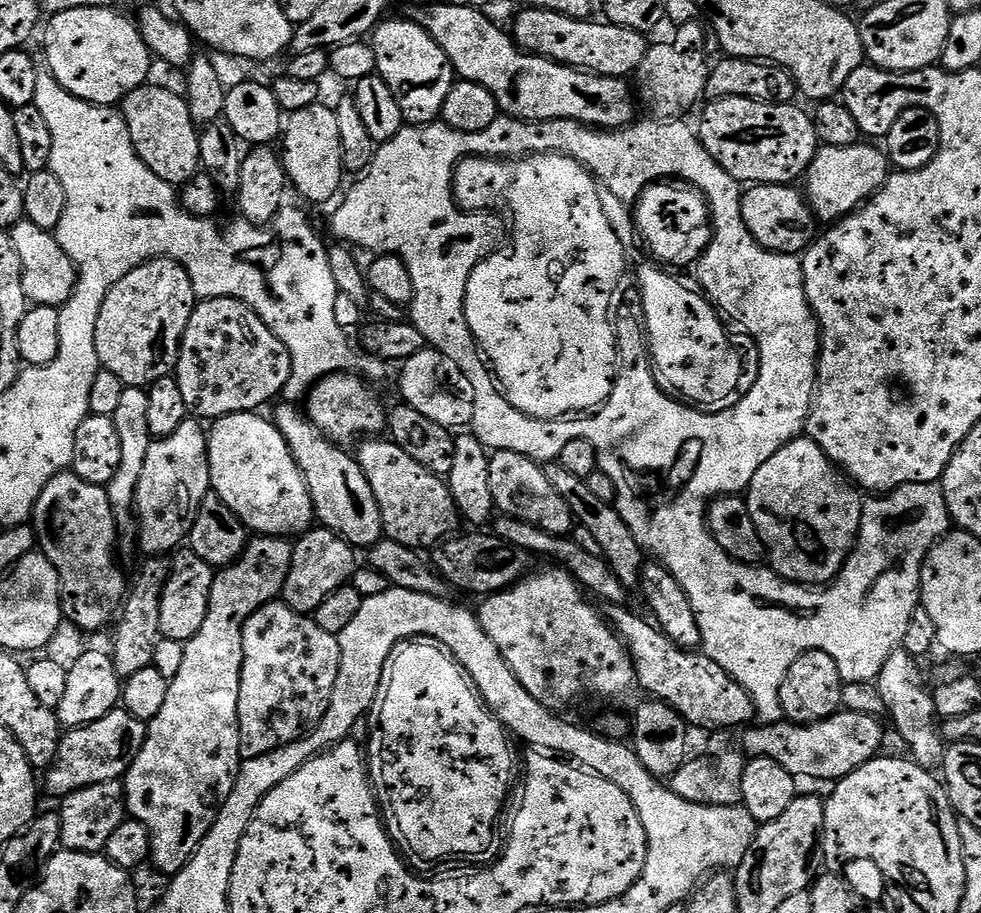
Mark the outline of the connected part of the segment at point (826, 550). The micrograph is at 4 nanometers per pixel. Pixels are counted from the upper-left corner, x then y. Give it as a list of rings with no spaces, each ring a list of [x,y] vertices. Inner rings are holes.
[[[797,438],[782,446],[754,474],[746,490],[750,518],[764,543],[772,571],[791,584],[831,584],[844,568],[860,534],[864,506],[859,494],[815,440]]]

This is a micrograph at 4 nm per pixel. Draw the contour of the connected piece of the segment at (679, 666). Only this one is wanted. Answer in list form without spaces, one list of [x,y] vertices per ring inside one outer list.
[[[609,604],[606,608],[606,619],[616,629],[617,636],[623,640],[624,647],[630,654],[632,665],[636,671],[636,684],[644,687],[648,691],[649,697],[678,710],[680,717],[693,729],[740,730],[751,725],[757,719],[755,716],[758,715],[758,709],[755,700],[741,684],[734,682],[734,678],[730,674],[726,674],[726,670],[722,670],[722,666],[718,666],[718,662],[705,656],[703,651],[678,647],[668,635],[660,631],[651,619],[643,620],[638,613],[631,612],[630,609],[631,607],[622,604]]]

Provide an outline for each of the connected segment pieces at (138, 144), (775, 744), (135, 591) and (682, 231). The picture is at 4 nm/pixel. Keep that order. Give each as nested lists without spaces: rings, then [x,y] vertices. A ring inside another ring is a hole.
[[[155,82],[146,83],[122,101],[122,115],[130,130],[134,150],[142,158],[142,162],[146,162],[146,166],[150,166],[154,174],[158,174],[158,178],[162,178],[167,184],[173,186],[183,186],[201,171],[200,132],[188,109],[188,101],[181,93],[179,96],[178,93],[171,92],[168,88],[159,88]]]
[[[841,710],[833,714],[829,720],[819,720],[813,724],[757,723],[755,726],[745,727],[739,733],[738,744],[745,757],[770,758],[797,778],[805,776],[808,780],[835,782],[846,778],[856,768],[881,755],[884,728],[880,723],[881,721],[869,712]]]
[[[167,555],[153,556],[143,562],[145,564],[141,566],[136,581],[134,579],[131,581],[118,613],[118,619],[114,624],[116,637],[112,640],[110,655],[116,672],[121,678],[126,678],[130,674],[138,674],[138,670],[151,668],[154,646],[158,646],[158,642],[162,639],[160,634],[162,594],[166,590],[166,582],[172,573],[172,565]]]
[[[665,178],[648,185],[639,200],[635,201],[634,208],[640,236],[648,243],[649,250],[661,260],[661,265],[673,269],[695,265],[712,240],[712,212],[708,208],[708,200],[700,189],[686,180]]]

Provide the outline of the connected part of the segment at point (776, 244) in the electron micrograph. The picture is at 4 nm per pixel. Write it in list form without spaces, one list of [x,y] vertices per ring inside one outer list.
[[[753,184],[742,196],[742,218],[750,234],[771,252],[796,256],[816,239],[818,221],[812,205],[796,189],[787,184]]]

